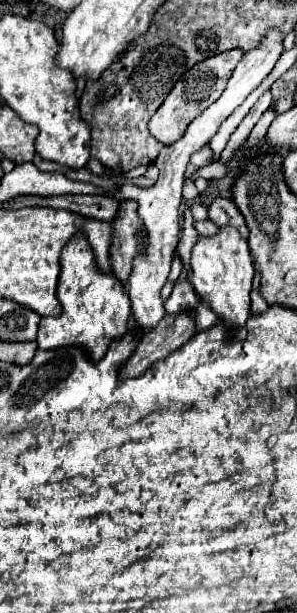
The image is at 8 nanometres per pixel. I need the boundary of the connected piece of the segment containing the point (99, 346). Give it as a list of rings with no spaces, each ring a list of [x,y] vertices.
[[[81,234],[73,236],[61,252],[61,274],[59,274],[57,296],[63,312],[59,318],[41,318],[37,332],[37,344],[41,350],[53,350],[77,344],[87,348],[91,360],[101,360],[111,340],[125,334],[131,316],[131,300],[127,296],[127,290],[123,282],[115,278],[113,272],[99,270],[93,248]]]

